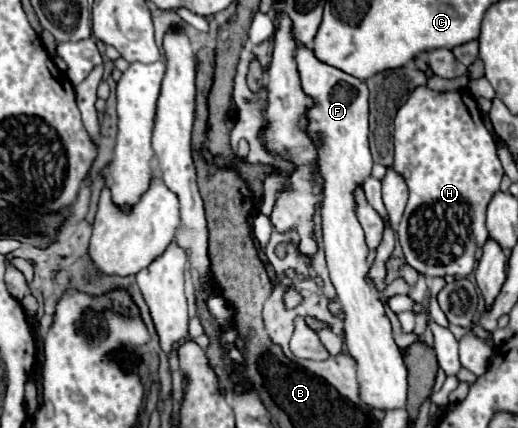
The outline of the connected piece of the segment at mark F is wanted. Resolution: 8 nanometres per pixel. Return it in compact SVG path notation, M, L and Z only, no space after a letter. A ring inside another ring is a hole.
M300 48L298 54L296 54L296 62L298 62L300 80L302 80L302 90L306 92L306 96L312 98L312 106L306 110L306 118L308 118L306 130L308 130L308 134L310 134L310 138L314 140L314 144L316 144L316 140L318 140L318 148L316 148L316 150L318 150L318 166L316 166L316 168L318 168L318 174L322 176L322 232L324 232L324 250L326 250L326 262L328 262L328 270L330 270L330 280L332 280L332 284L334 284L334 288L336 288L336 296L338 296L338 300L340 300L340 304L342 304L342 308L344 308L344 314L346 314L346 318L344 318L346 346L348 346L350 356L358 362L360 396L362 396L362 400L364 400L368 406L372 406L372 408L382 408L382 410L404 408L404 404L406 404L406 386L408 386L408 382L406 382L406 366L404 366L400 348L396 346L396 342L394 342L394 338L392 338L392 326L390 326L390 320L388 320L388 316L386 316L384 304L382 304L380 296L378 296L378 288L376 288L376 284L374 284L374 282L370 280L370 276L368 276L368 272L370 272L370 262L368 262L370 248L366 246L364 230L362 230L362 226L360 226L360 222L358 222L358 218L356 218L356 206L358 206L358 204L356 204L354 192L364 184L364 180L366 180L366 178L370 176L370 172L372 172L372 154L370 154L370 148L368 148L368 92L366 92L366 84L364 84L362 80L358 80L358 78L346 74L346 72L338 72L338 68L330 68L328 64L322 64L322 62L314 56L314 52L312 52L310 48Z

